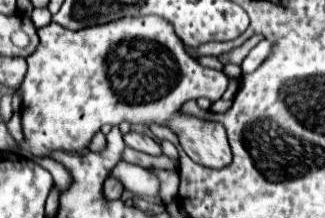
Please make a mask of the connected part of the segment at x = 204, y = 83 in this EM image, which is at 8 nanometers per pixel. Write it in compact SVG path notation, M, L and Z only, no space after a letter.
M142 16L142 18L114 20L112 24L90 26L76 32L66 30L60 24L52 22L40 28L38 36L40 36L40 44L36 52L26 58L28 72L24 76L24 82L20 84L24 140L18 142L18 148L22 152L28 152L38 158L46 158L56 150L80 152L90 144L92 136L104 124L118 126L122 122L128 122L132 126L134 124L169 126L177 135L187 155L202 166L222 168L232 162L232 152L222 124L178 112L186 100L222 98L222 94L230 84L230 78L224 72L204 68L198 64L198 60L190 58L184 50L184 44L174 34L172 24L168 24L168 20L160 16Z

